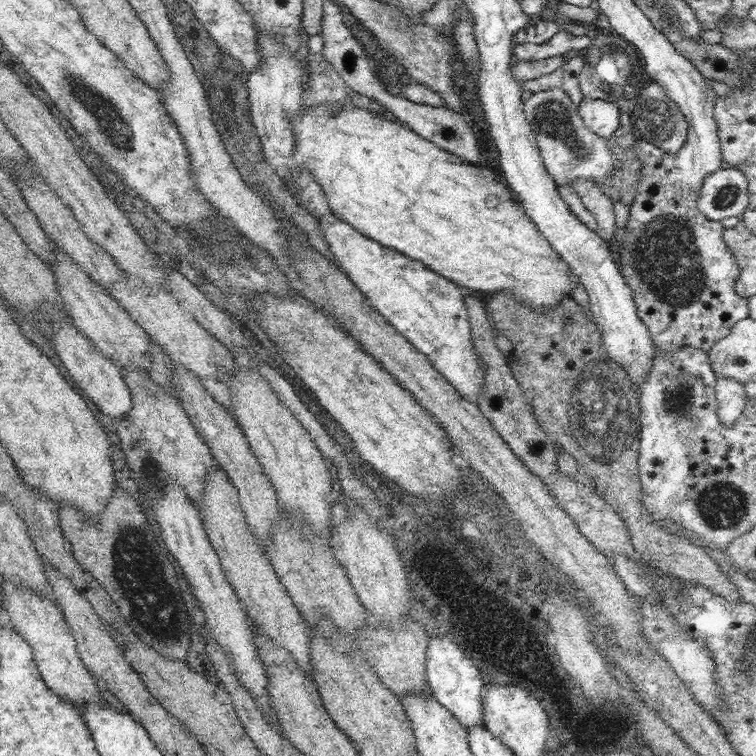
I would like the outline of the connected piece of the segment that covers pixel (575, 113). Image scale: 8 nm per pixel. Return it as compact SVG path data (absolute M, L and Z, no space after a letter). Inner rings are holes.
M562 87L532 93L524 102L523 111L535 132L546 170L557 186L571 186L576 179L582 177L596 181L596 185L601 187L604 180L612 176L614 162L606 146L606 139L586 128L579 115L579 108Z

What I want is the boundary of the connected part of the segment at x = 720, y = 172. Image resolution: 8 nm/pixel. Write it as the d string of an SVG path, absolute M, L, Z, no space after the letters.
M718 168L706 176L698 192L698 209L719 222L730 216L741 217L748 206L748 181L739 168Z

